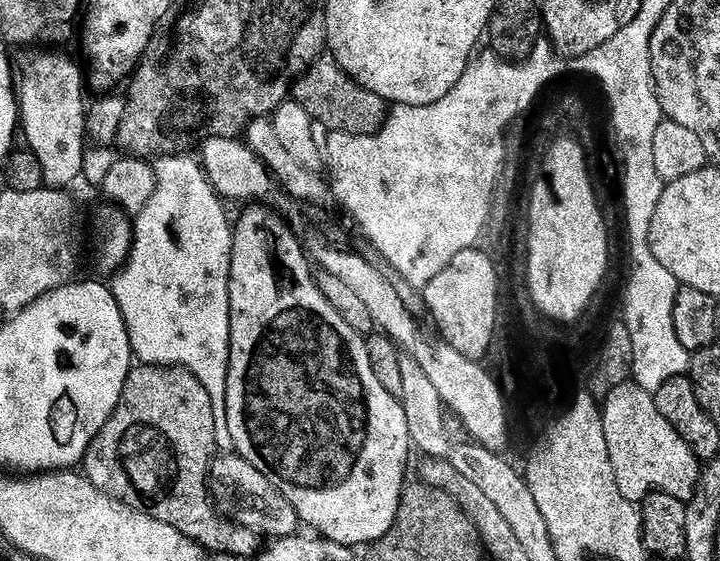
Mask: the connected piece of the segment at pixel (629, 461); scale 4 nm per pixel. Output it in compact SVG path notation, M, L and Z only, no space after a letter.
M634 382L619 384L603 397L602 419L614 478L618 478L622 498L642 502L652 492L661 492L681 502L691 500L700 485L701 461L697 460L690 446L678 438L678 430L658 414L653 393L642 390L642 386Z

